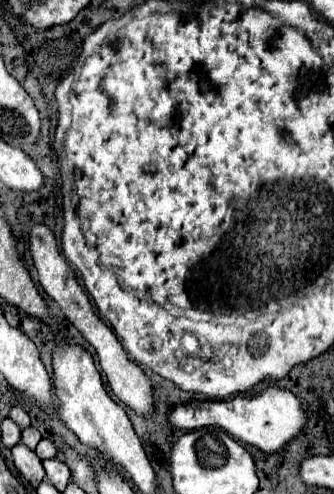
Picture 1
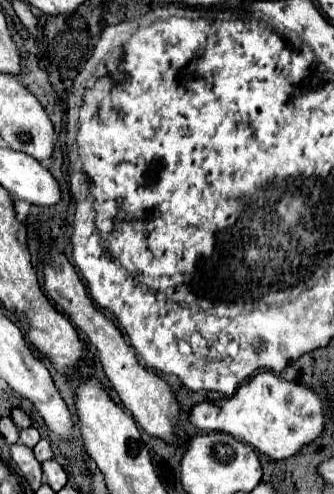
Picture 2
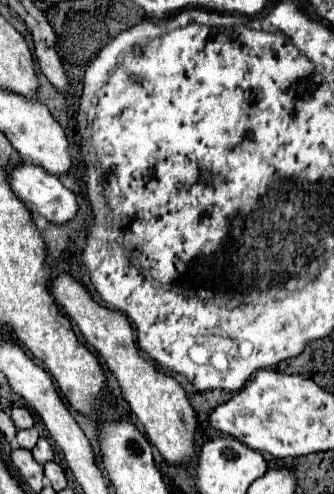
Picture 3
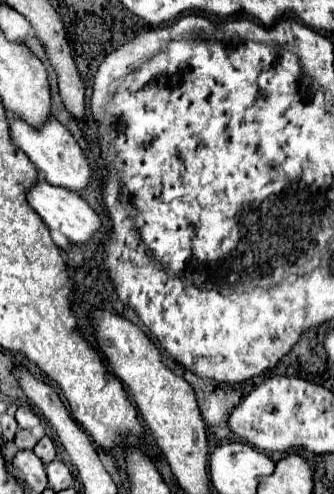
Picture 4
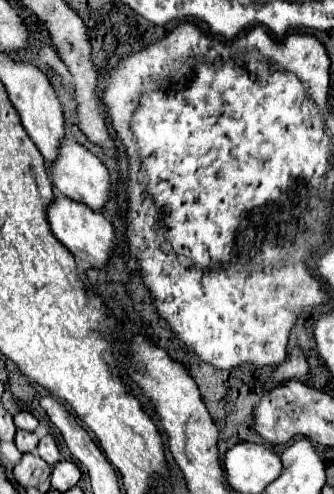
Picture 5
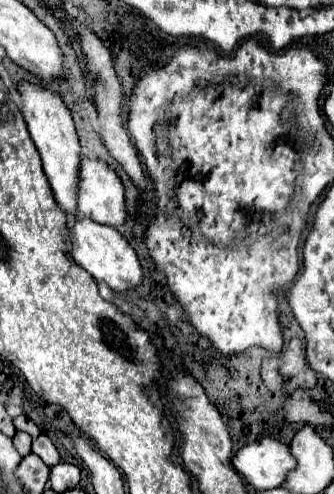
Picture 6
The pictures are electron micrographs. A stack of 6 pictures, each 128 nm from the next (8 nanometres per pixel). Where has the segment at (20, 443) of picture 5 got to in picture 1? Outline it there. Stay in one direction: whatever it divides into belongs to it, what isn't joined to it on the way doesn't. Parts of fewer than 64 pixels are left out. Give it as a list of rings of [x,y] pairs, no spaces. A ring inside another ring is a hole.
[[[28,426],[28,428],[24,428],[24,430],[22,430],[22,440],[20,440],[20,442],[22,442],[22,444],[26,444],[30,450],[34,450],[34,448],[36,448],[36,444],[40,442],[40,438],[42,438],[42,436],[40,436],[40,432],[38,432],[36,428]]]

